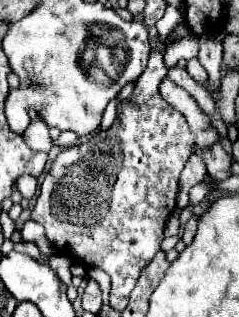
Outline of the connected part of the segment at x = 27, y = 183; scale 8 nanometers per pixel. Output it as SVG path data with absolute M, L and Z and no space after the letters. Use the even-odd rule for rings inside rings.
M22 175L16 181L16 186L23 198L31 199L37 190L37 179L30 175Z

